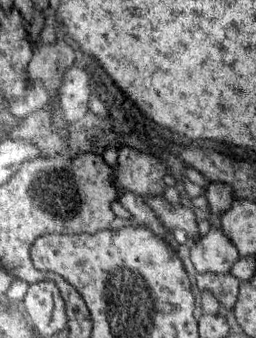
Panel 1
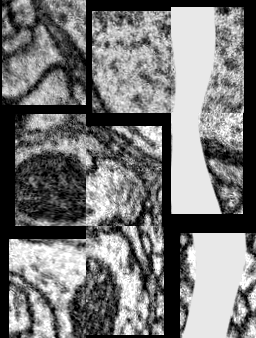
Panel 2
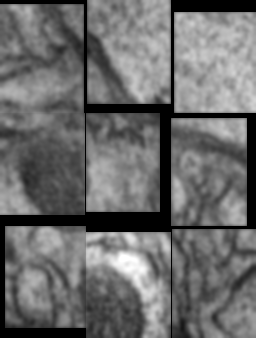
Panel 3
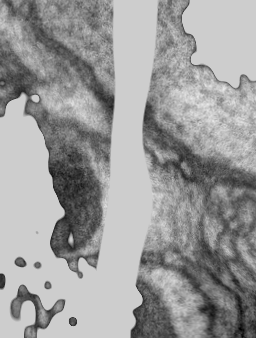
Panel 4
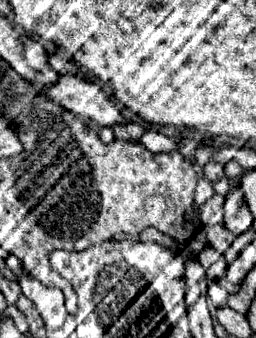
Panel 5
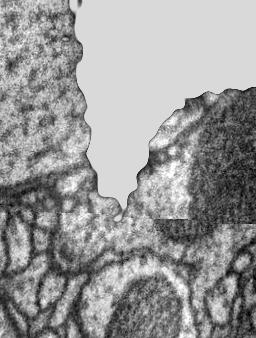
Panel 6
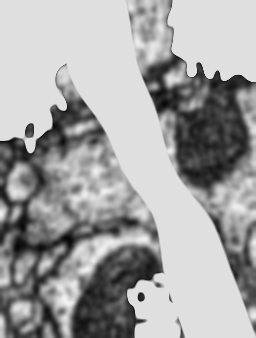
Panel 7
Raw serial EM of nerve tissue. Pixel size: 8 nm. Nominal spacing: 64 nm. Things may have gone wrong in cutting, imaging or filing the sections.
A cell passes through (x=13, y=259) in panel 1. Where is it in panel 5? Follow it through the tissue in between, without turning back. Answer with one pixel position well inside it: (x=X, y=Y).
(x=66, y=192)

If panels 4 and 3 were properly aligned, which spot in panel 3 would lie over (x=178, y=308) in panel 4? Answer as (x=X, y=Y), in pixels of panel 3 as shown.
(x=145, y=295)

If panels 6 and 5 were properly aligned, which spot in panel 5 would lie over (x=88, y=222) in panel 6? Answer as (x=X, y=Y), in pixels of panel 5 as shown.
(x=166, y=199)

